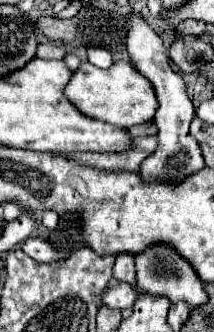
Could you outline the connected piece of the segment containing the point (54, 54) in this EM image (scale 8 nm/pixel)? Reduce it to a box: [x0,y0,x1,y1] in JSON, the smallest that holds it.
[37,44,65,60]

